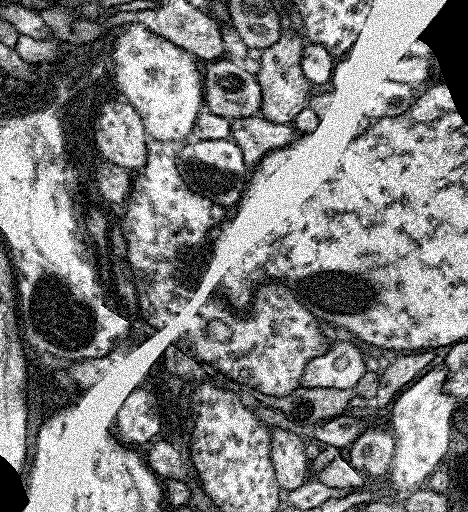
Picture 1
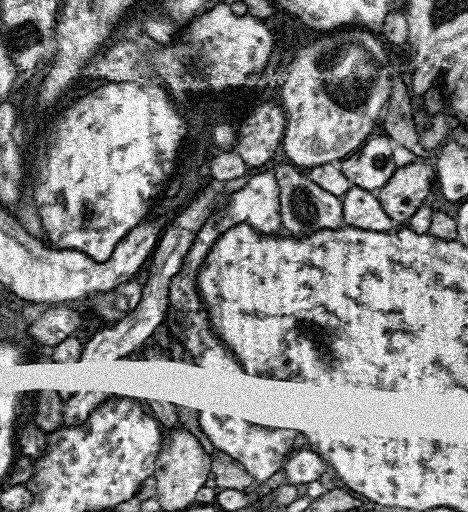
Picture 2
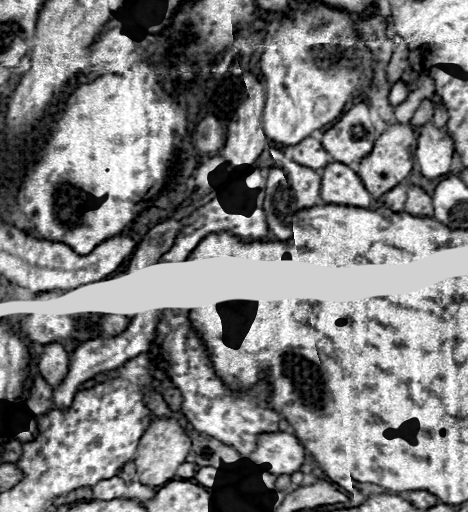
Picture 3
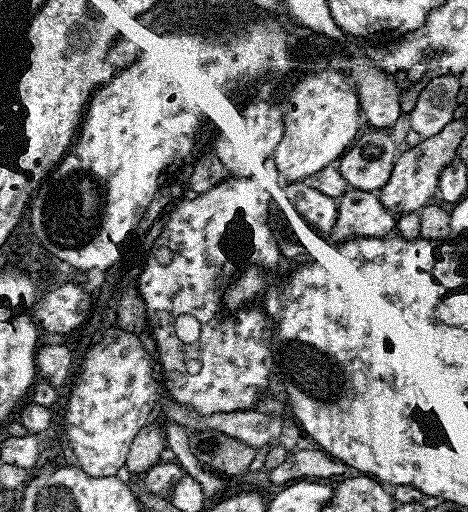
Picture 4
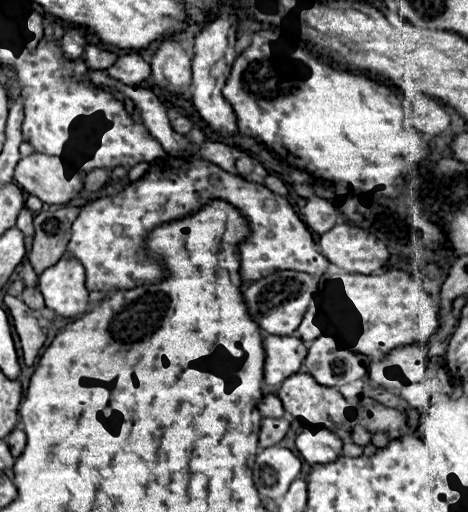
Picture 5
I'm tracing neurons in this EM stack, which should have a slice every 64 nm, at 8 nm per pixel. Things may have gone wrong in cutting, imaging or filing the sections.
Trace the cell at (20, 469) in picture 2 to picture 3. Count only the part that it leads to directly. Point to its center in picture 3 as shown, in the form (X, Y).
(12, 451)

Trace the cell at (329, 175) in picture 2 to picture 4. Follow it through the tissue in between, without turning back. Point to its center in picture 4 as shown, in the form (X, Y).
(328, 181)

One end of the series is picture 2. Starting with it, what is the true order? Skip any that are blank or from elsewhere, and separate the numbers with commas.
2, 3, 5, 1, 4

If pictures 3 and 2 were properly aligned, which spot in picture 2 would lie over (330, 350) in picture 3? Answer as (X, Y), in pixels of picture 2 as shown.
(351, 336)

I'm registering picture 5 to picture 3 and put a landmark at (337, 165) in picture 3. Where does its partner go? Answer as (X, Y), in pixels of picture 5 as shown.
(304, 348)

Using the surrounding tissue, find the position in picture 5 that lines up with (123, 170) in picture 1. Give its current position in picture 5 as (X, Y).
(323, 231)

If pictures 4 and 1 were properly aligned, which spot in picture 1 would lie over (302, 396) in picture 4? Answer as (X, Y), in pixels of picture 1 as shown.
(355, 317)

